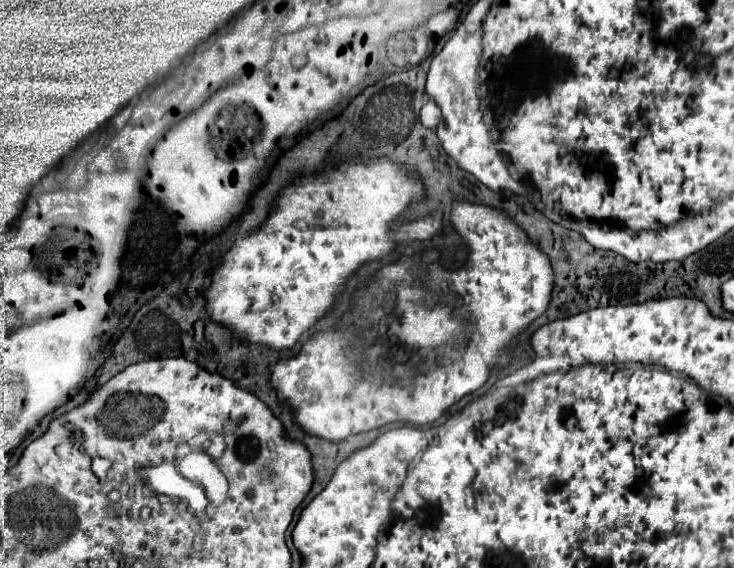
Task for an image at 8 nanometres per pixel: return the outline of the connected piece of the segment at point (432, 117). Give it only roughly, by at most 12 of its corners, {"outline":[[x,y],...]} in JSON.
{"outline":[[428,100],[420,110],[420,122],[436,128],[440,122],[440,106]]}

